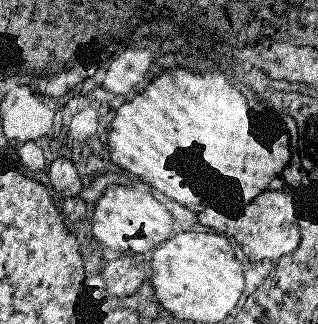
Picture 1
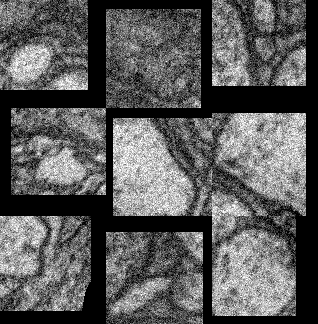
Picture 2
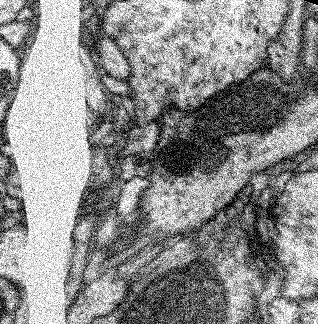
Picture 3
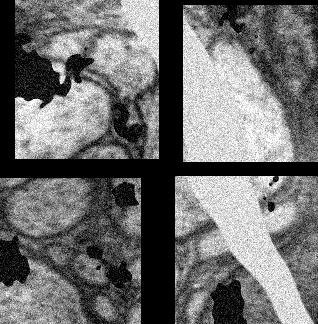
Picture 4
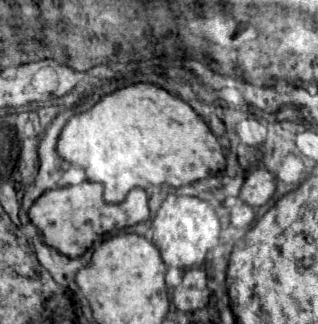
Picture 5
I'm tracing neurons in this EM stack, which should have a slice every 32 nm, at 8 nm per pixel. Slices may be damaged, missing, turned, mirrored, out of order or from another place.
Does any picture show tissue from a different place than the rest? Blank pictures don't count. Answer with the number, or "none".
3

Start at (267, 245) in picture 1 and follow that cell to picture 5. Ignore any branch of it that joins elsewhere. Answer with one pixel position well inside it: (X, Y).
(71, 219)

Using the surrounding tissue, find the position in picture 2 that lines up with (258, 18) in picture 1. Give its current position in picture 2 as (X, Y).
(190, 67)

